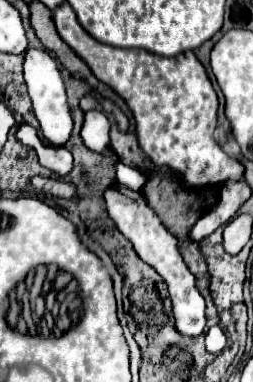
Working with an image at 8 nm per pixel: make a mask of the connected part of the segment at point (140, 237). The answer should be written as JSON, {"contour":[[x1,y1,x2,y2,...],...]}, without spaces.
{"contour":[[117,182,105,190,105,200,107,200,107,212,109,212,111,220,117,224,119,232,133,242,139,258,143,262,151,264,165,278,165,282,169,286,169,296,173,302,177,330,187,336,203,334,203,330,205,330,205,300,195,286,195,276,191,274,191,270,187,268,187,264,181,258,177,238,173,238,163,228,159,216,149,208,145,197,141,197,141,192,129,190,127,186]]}

